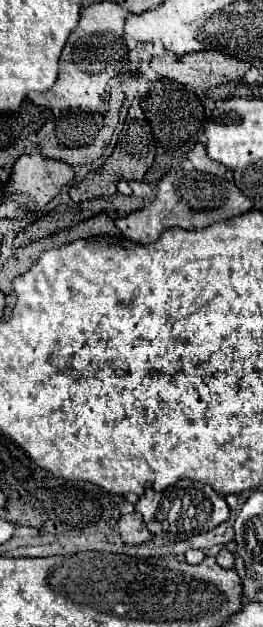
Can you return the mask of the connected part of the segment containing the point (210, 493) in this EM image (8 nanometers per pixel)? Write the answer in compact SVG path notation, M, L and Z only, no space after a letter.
M182 479L164 491L146 489L146 493L136 503L136 511L142 513L150 533L160 535L166 541L190 539L194 535L214 529L216 525L224 523L230 517L228 503L220 493L216 493L210 485L190 481L190 479Z

